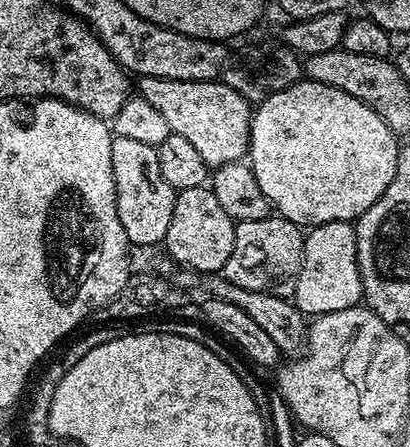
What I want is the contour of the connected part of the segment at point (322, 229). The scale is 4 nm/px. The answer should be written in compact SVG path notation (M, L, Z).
M347 220L317 224L305 235L302 270L294 303L305 317L325 316L338 310L357 307L364 295L360 267L356 261L356 229Z

